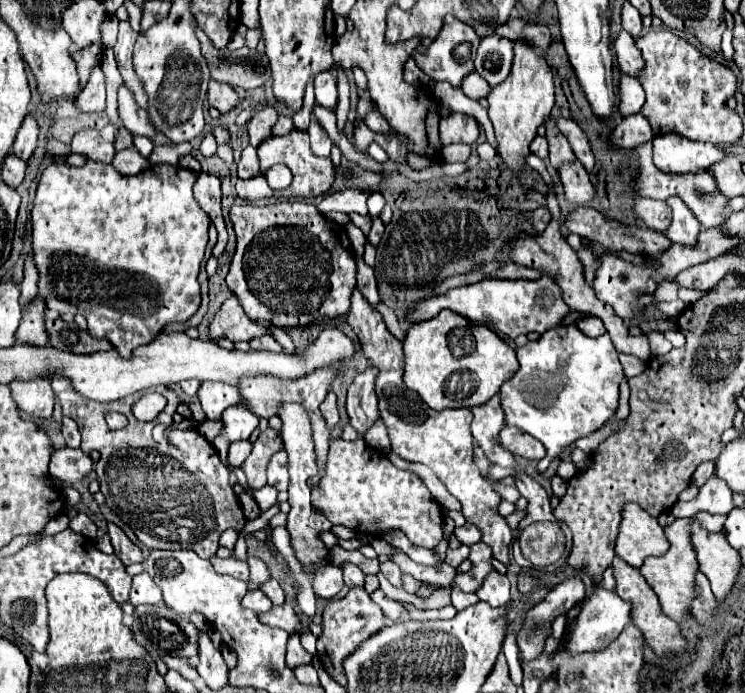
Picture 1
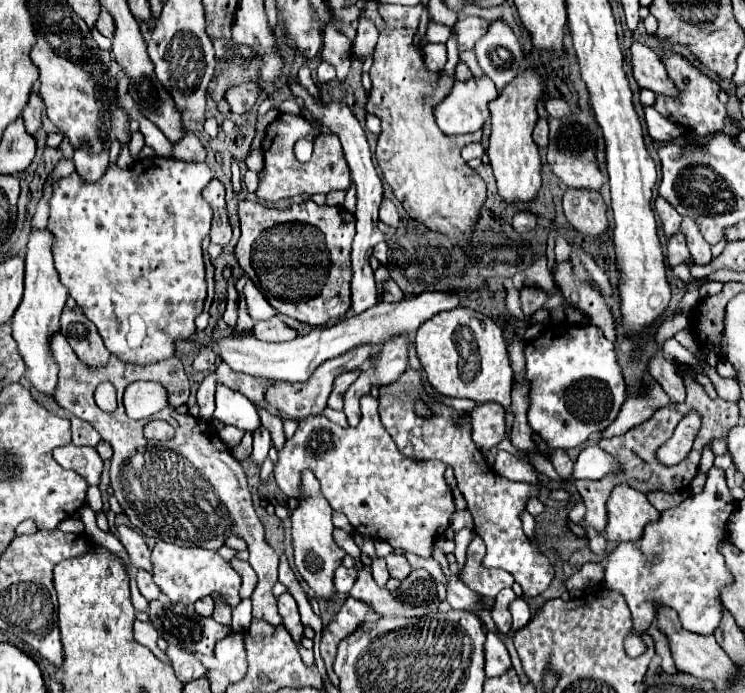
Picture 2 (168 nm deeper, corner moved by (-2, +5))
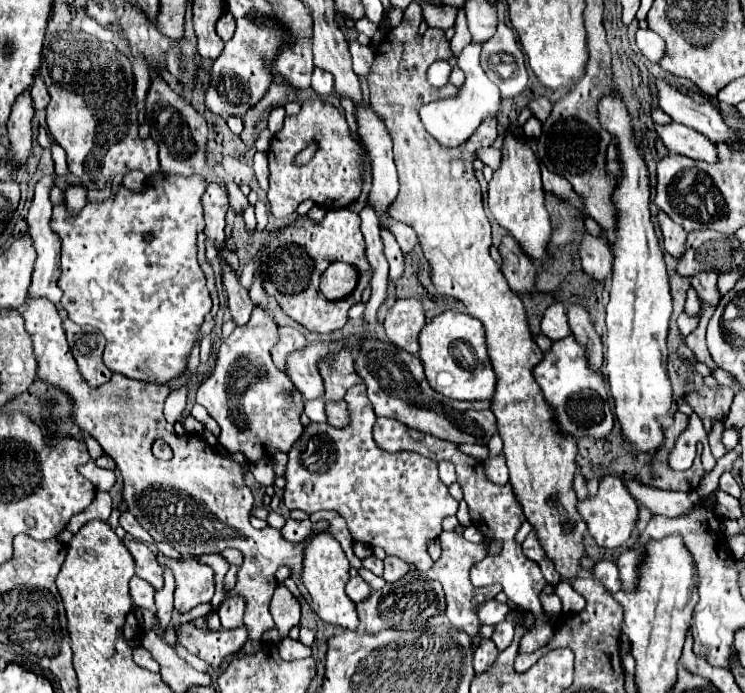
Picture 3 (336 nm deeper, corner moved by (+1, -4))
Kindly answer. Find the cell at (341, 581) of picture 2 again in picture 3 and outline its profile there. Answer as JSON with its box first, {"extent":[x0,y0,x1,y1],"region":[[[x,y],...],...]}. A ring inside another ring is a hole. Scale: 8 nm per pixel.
{"extent":[346,575,372,603],"region":[[[356,575],[356,577],[352,577],[352,579],[348,581],[348,585],[346,585],[346,593],[348,593],[348,597],[350,597],[354,603],[360,603],[360,601],[368,599],[372,591],[370,591],[368,583],[366,583],[360,575]]]}

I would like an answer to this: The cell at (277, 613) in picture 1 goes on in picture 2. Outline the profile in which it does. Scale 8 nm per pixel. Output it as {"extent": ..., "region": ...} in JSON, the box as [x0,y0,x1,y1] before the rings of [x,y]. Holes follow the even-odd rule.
{"extent":[51,334,283,626],"region":[[[57,334],[51,340],[51,350],[59,360],[59,388],[55,392],[57,404],[71,412],[73,416],[89,422],[101,434],[105,442],[111,444],[111,488],[113,496],[121,504],[123,512],[131,524],[151,538],[163,538],[173,544],[195,544],[199,548],[217,550],[223,546],[223,534],[239,534],[249,546],[249,564],[255,568],[259,582],[251,596],[253,600],[253,618],[267,620],[277,626],[283,622],[277,610],[276,598],[271,596],[271,588],[277,582],[277,554],[263,538],[263,526],[253,510],[251,492],[247,486],[245,472],[241,464],[231,456],[229,448],[217,438],[215,428],[205,420],[195,420],[193,416],[179,414],[177,408],[189,398],[189,380],[179,358],[161,360],[155,364],[133,364],[125,362],[119,356],[111,354],[109,362],[91,370],[81,362],[67,340]],[[109,380],[117,390],[117,410],[107,414],[95,404],[95,388]],[[137,380],[155,380],[161,382],[167,392],[171,392],[173,406],[159,412],[155,418],[165,420],[173,426],[175,434],[171,440],[149,440],[143,434],[145,420],[131,420],[123,408],[123,392],[131,382]],[[149,450],[153,450],[153,466],[149,464]],[[131,462],[137,462],[137,468],[131,468]],[[239,470],[239,472],[237,472]],[[153,480],[153,482],[151,482]]]}

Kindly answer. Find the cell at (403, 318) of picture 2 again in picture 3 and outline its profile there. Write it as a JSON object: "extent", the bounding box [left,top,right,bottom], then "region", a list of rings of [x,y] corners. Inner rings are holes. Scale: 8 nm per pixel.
{"extent":[288,341,328,399],"region":[[[316,341],[310,343],[306,349],[300,349],[292,353],[292,357],[288,357],[288,377],[292,377],[292,383],[304,395],[304,399],[316,399],[314,389],[324,389],[316,363],[326,353],[328,353],[328,343]]]}

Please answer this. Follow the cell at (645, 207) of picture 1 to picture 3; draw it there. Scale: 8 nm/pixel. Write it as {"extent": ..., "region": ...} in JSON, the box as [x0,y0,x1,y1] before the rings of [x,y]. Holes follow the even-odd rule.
{"extent":[658,211,686,259],"region":[[[664,211],[658,213],[658,223],[660,223],[662,235],[664,235],[666,251],[674,259],[678,259],[684,253],[684,249],[686,249],[686,231],[680,229],[680,225],[676,225]]]}

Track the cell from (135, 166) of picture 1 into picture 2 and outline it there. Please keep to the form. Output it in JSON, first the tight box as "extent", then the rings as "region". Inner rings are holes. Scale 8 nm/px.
{"extent":[129,132,145,160],"region":[[[133,132],[131,142],[129,142],[129,152],[131,152],[131,158],[133,158],[133,160],[139,160],[139,152],[141,152],[143,146],[145,146],[145,142],[143,142],[141,132]]]}

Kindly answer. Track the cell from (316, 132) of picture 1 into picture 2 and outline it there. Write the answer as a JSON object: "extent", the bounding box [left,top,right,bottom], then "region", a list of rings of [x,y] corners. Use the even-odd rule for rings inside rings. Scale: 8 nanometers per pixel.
{"extent":[298,64,319,100],"region":[[[307,64],[302,65],[299,69],[298,79],[305,86],[307,92],[319,100],[319,88],[317,88],[316,84],[314,83],[311,77],[310,68]]]}

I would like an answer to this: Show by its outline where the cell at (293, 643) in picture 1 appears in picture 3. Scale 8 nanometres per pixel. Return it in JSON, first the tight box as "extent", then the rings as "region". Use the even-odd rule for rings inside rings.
{"extent":[270,585,300,637],"region":[[[278,585],[278,589],[274,591],[272,603],[270,603],[270,613],[276,621],[276,627],[280,629],[280,633],[284,633],[284,637],[288,635],[288,631],[300,623],[300,603],[298,599],[288,591],[286,585]]]}

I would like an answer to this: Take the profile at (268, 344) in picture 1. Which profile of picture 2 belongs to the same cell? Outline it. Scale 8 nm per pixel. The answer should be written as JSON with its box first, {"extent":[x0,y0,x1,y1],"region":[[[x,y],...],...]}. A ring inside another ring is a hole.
{"extent":[253,314,297,342],"region":[[[276,314],[271,322],[258,322],[253,328],[253,335],[267,342],[285,342],[296,338],[297,332],[286,326]]]}

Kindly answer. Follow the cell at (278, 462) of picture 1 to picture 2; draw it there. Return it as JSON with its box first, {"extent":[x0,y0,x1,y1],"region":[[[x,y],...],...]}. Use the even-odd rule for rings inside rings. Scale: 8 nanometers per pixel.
{"extent":[273,394,455,558],"region":[[[371,394],[363,396],[361,422],[355,428],[341,428],[339,424],[329,422],[325,416],[311,416],[311,420],[303,420],[303,424],[299,424],[299,428],[293,434],[293,438],[287,440],[285,446],[279,450],[279,460],[273,470],[275,482],[283,494],[297,498],[299,484],[301,484],[299,480],[301,470],[313,470],[319,480],[323,498],[329,502],[333,510],[339,510],[349,518],[357,534],[385,540],[395,550],[407,550],[417,556],[429,558],[433,552],[433,542],[437,540],[437,536],[441,536],[447,530],[447,522],[455,512],[451,488],[443,478],[445,466],[439,464],[437,460],[417,462],[403,456],[397,450],[393,438],[383,428],[377,406],[379,404]]]}

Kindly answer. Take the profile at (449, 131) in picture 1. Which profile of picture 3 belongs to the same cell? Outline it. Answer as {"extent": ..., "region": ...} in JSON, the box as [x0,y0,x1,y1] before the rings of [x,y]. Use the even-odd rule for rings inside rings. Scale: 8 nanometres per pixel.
{"extent":[420,43,500,147],"region":[[[470,43],[458,55],[458,67],[466,75],[466,83],[460,89],[458,97],[440,99],[440,101],[428,103],[420,109],[420,117],[422,117],[422,123],[426,125],[428,133],[432,137],[436,137],[440,141],[440,145],[444,145],[444,147],[456,147],[456,145],[464,143],[476,131],[476,127],[480,125],[480,121],[484,117],[498,113],[500,91],[496,89],[496,85],[486,77],[484,69],[480,67],[480,51],[482,51],[482,43]]]}

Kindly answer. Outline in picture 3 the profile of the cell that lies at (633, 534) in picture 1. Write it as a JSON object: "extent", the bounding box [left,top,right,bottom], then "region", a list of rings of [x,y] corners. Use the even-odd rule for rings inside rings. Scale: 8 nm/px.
{"extent":[578,475,638,549],"region":[[[616,475],[600,477],[598,493],[578,501],[578,509],[588,525],[590,535],[596,539],[596,543],[600,547],[610,547],[610,549],[616,549],[628,541],[628,537],[636,525],[636,519],[638,519],[638,505],[634,501],[634,497],[624,487],[624,481]]]}

